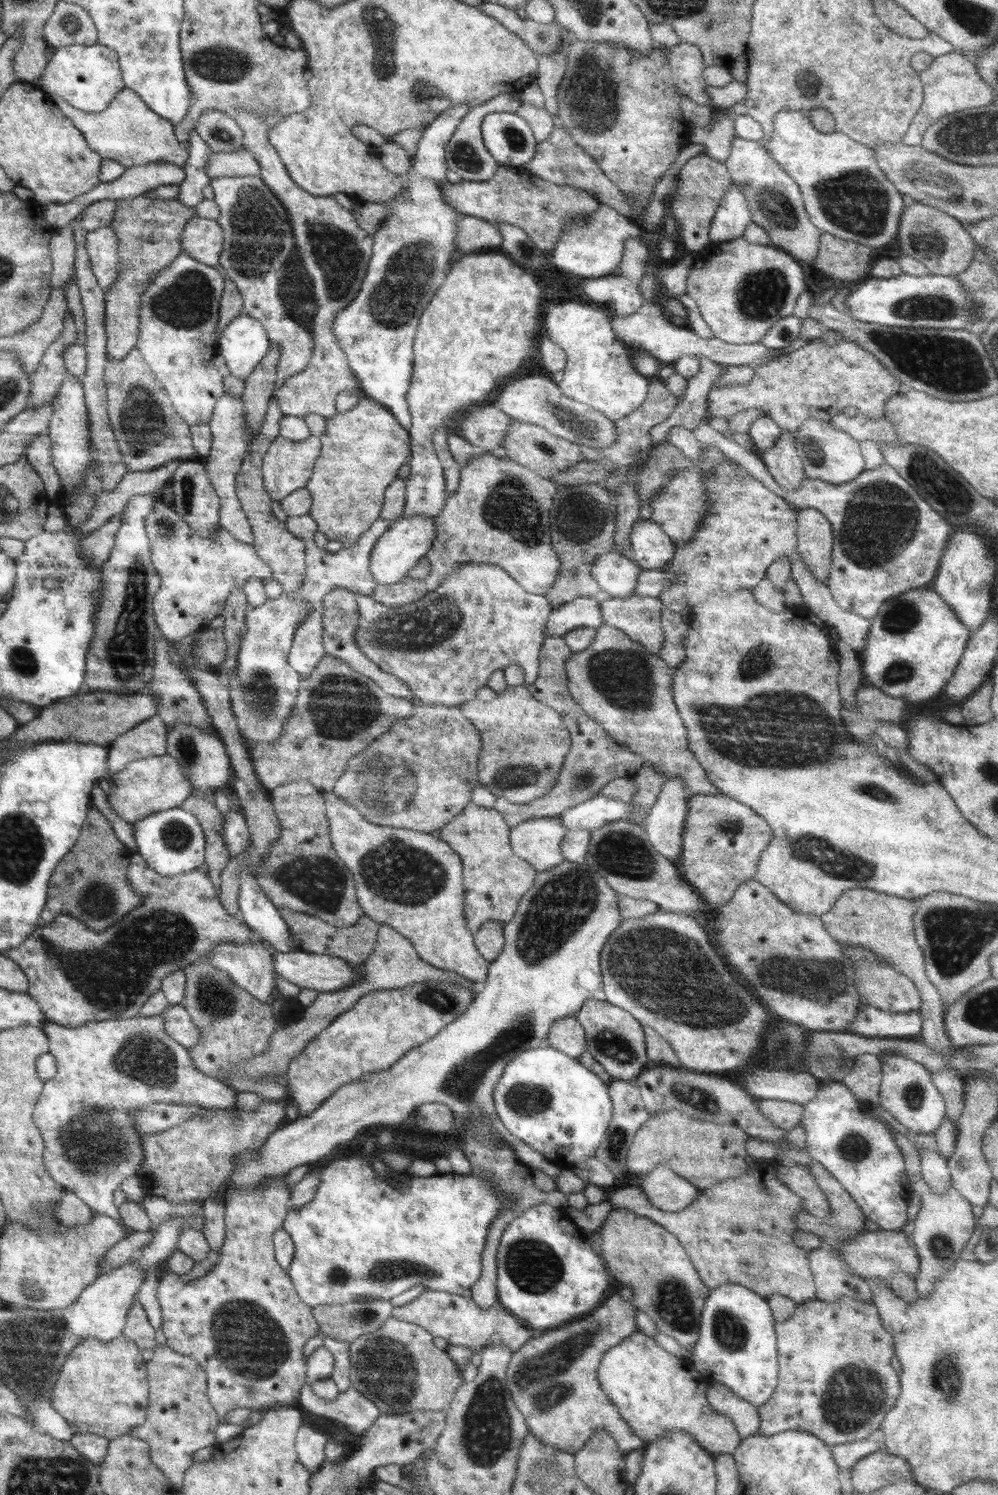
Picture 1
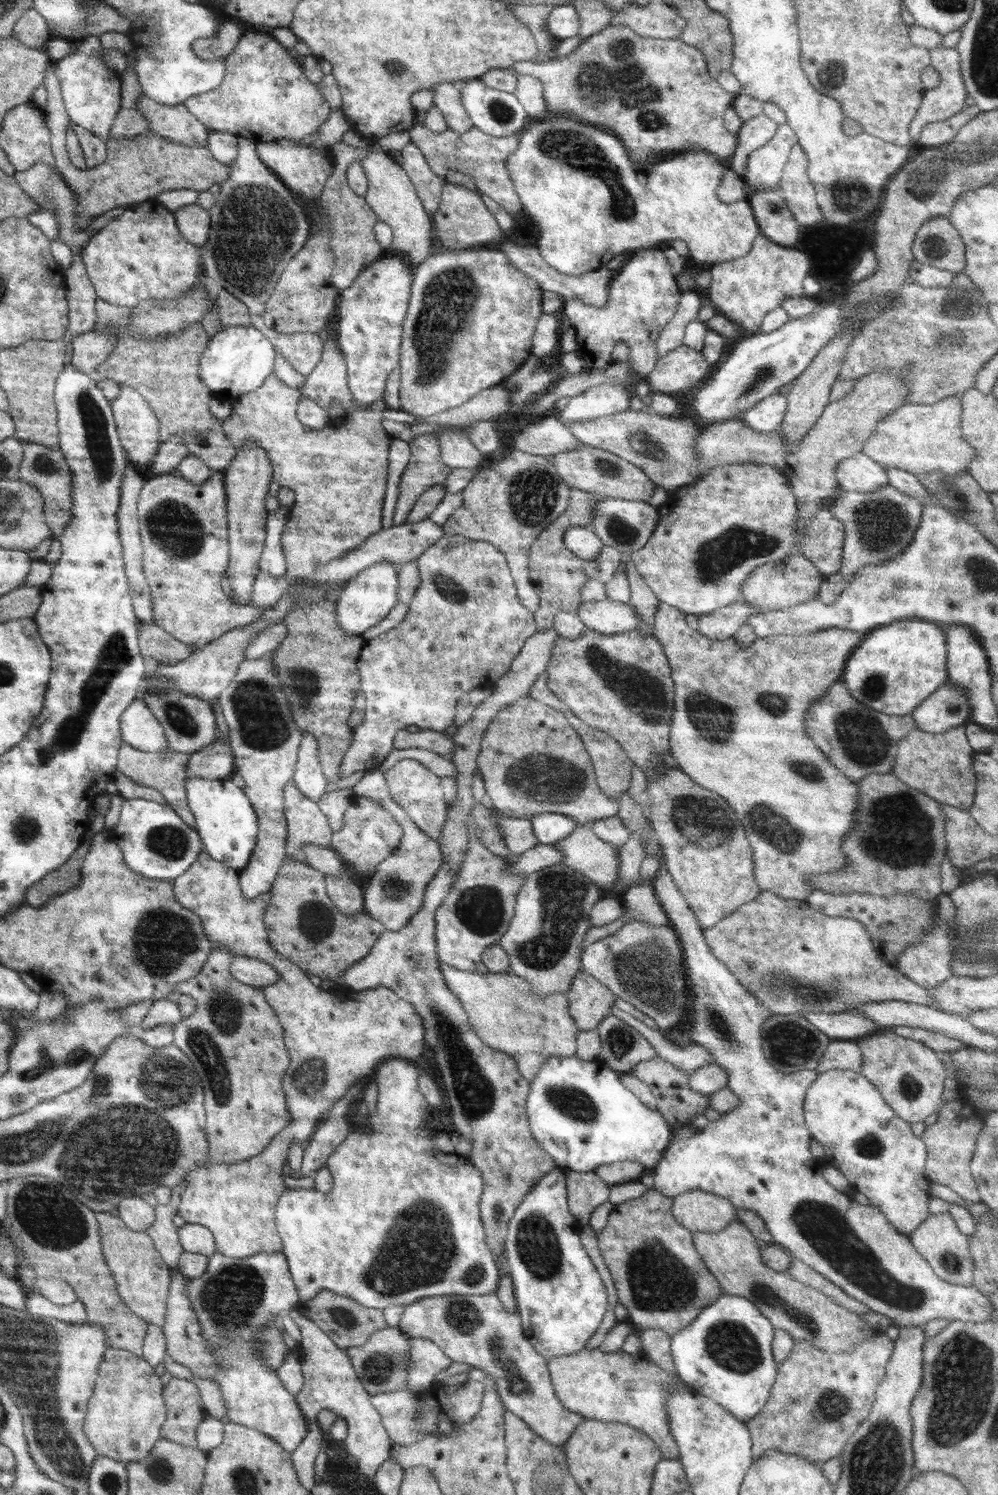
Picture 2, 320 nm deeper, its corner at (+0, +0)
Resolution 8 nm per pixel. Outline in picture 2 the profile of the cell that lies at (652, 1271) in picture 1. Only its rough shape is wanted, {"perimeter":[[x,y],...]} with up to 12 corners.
{"perimeter":[[656,1189],[598,1246],[638,1330],[672,1336],[723,1290]]}

